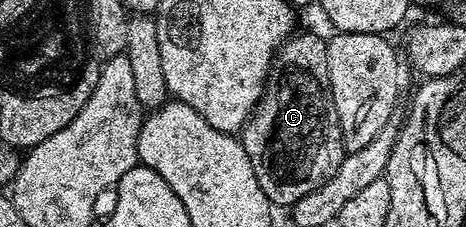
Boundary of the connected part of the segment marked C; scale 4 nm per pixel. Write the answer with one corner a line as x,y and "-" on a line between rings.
298,31
283,44
280,50
282,74
278,77
274,98
270,102
267,100
257,110
256,116
240,133
242,146
246,148
246,154
252,163
252,171
256,171
256,179
271,206
274,207
278,207
278,205
293,207
297,201
304,199
304,195
318,189
337,171
344,156
342,128
338,122
330,90
326,43
325,36
317,37
314,33

